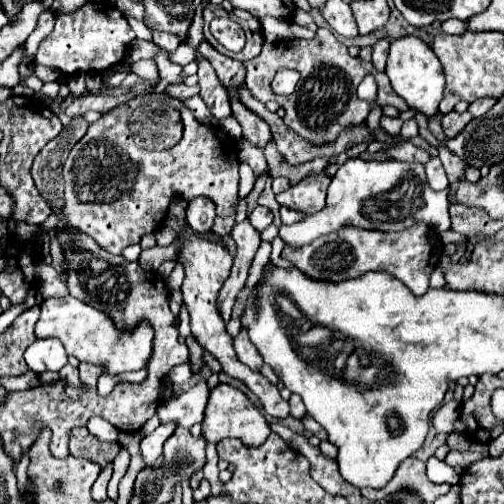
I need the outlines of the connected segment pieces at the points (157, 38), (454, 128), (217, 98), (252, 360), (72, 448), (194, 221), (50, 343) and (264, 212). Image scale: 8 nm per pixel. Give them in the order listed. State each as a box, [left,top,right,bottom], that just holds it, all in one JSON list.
[[152,30,180,51],[441,110,473,138],[195,52,231,120],[235,330,263,372],[69,428,119,468],[187,196,215,232],[25,338,67,372],[249,206,273,232]]

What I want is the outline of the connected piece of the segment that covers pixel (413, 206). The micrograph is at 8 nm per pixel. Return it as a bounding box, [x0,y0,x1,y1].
[279,160,449,246]

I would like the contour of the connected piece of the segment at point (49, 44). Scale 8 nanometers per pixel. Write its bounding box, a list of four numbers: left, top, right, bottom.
[35,2,135,74]

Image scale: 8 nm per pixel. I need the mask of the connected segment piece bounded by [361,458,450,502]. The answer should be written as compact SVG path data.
M407 458L407 460L403 460L401 466L399 466L397 472L395 472L395 478L397 478L397 480L391 480L387 486L383 486L383 488L379 488L379 490L365 488L365 490L361 490L361 494L363 494L367 500L381 500L381 498L385 498L387 494L397 492L399 488L415 488L417 492L421 492L421 496L423 496L427 502L435 502L435 498L447 494L450 490L450 485L433 484L433 482L427 478L425 462L421 462L421 460L417 460L417 458Z

